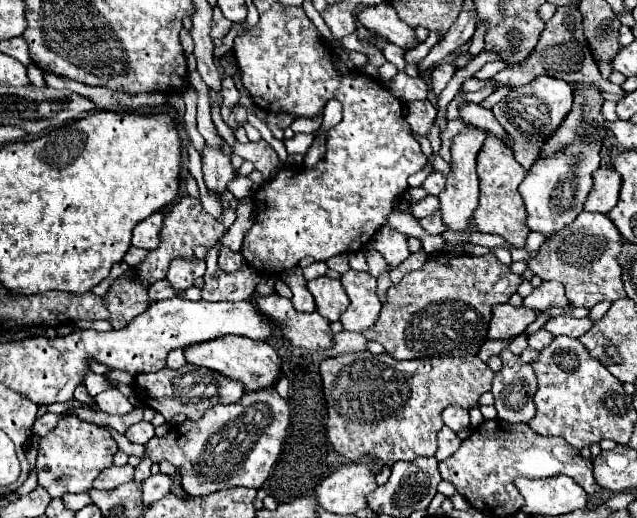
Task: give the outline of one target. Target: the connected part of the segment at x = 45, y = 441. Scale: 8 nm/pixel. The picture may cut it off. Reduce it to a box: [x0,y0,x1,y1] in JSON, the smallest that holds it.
[39,415,117,497]

